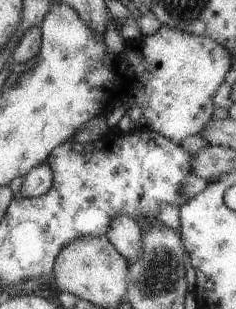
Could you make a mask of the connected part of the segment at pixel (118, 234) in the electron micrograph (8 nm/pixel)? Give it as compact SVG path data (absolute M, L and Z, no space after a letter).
M119 215L111 219L109 230L105 236L127 261L131 262L142 251L141 231L134 218Z

